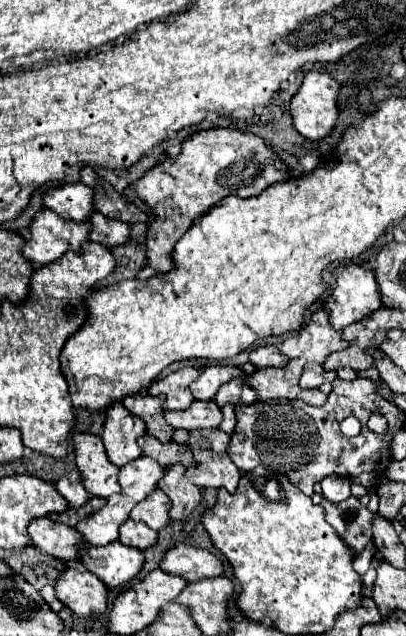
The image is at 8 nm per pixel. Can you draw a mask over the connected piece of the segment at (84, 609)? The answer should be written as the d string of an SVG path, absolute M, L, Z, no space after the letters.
M74 568L64 570L56 580L56 596L80 618L106 614L108 588L90 572L80 572Z

